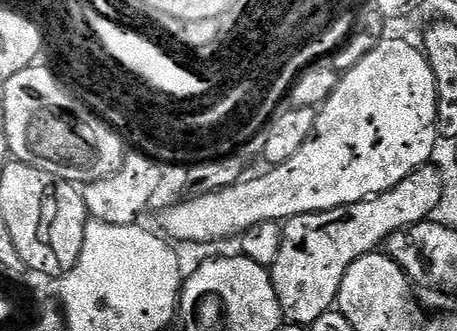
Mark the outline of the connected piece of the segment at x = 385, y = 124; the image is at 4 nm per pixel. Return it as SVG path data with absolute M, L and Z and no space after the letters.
M385 37L378 46L370 49L370 53L366 53L366 57L362 57L362 61L358 61L358 65L339 76L339 83L328 99L319 104L312 135L306 145L290 157L290 161L268 169L265 175L245 178L221 191L188 197L183 200L185 203L176 201L163 212L164 227L173 240L216 243L231 235L239 237L246 229L262 225L262 221L280 223L293 219L295 215L329 211L372 199L394 189L394 185L410 177L410 173L425 166L431 160L437 140L436 82L427 57L417 44L415 47L404 39Z

